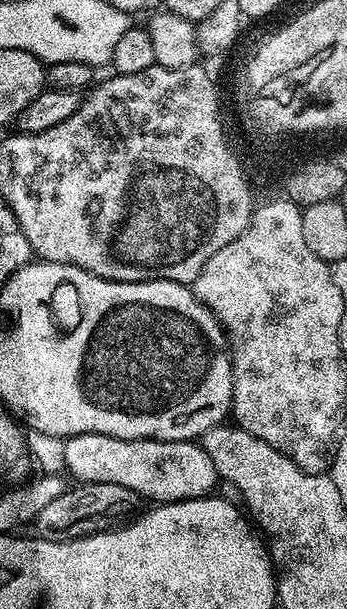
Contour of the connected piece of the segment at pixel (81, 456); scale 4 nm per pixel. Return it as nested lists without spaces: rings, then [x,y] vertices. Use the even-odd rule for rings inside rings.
[[[83,433],[65,440],[66,473],[69,478],[90,483],[118,483],[130,487],[145,502],[193,501],[209,496],[217,488],[218,478],[210,455],[195,440],[139,441],[110,435]]]

